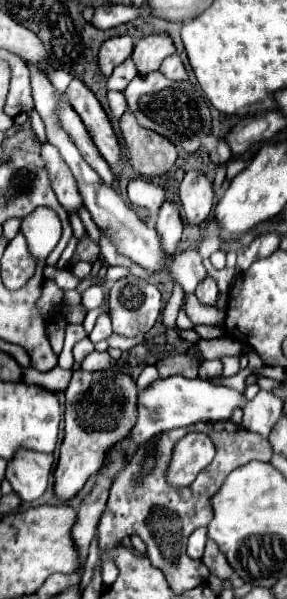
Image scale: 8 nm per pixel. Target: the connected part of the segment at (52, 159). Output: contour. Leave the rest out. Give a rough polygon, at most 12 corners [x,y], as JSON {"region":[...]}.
{"region":[[42,145],[60,205],[78,215],[84,207],[76,179],[52,145]]}

